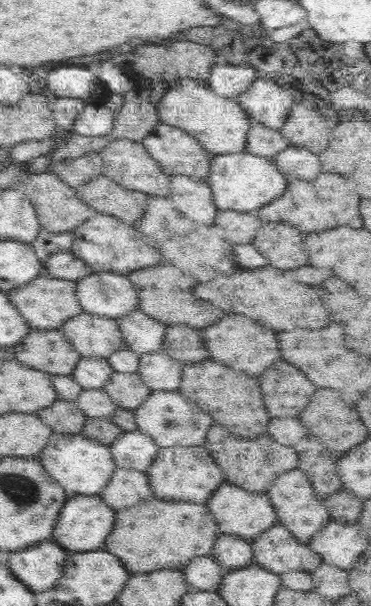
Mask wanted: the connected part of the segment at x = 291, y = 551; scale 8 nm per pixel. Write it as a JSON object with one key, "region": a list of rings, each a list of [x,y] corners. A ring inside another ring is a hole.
{"region":[[[281,524],[271,526],[250,541],[254,552],[253,564],[278,575],[291,570],[315,573],[323,564],[320,554],[307,543],[299,542]]]}

